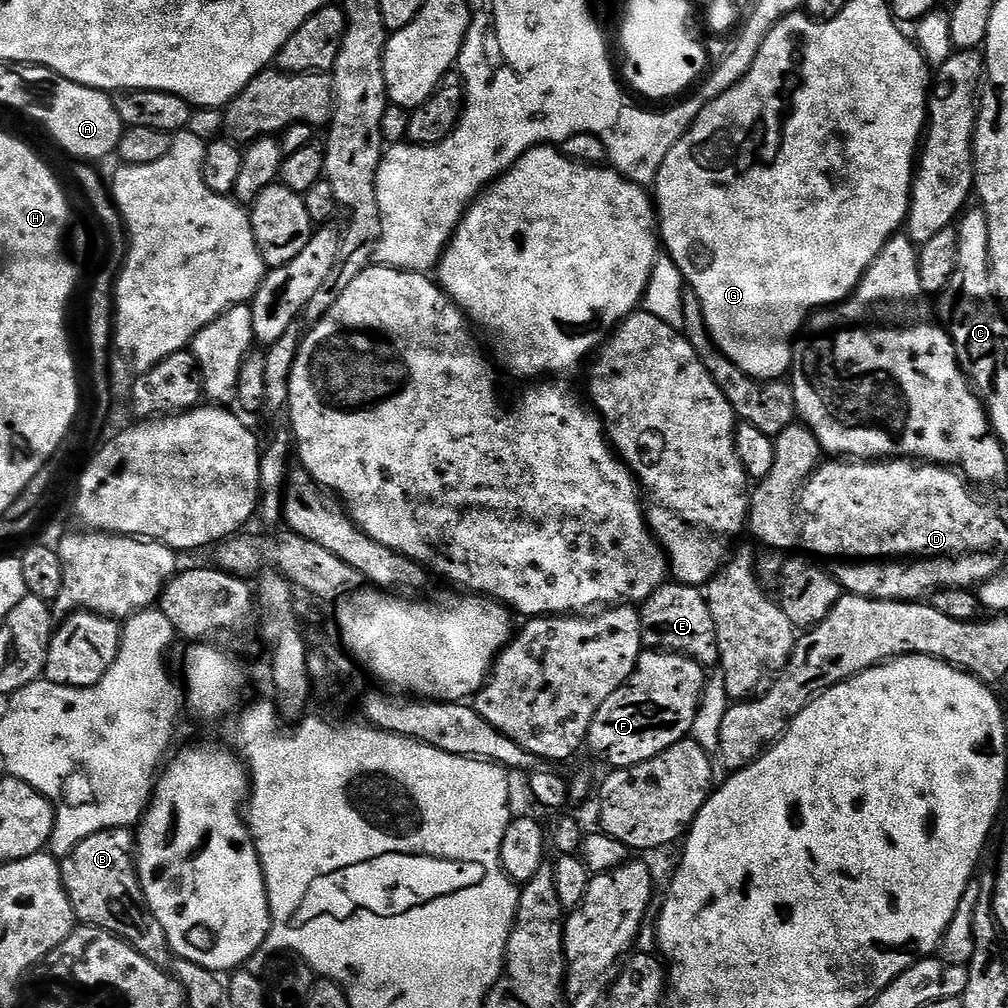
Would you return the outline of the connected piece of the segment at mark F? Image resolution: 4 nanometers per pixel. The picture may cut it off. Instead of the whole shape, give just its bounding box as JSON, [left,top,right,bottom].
[587,650,705,769]

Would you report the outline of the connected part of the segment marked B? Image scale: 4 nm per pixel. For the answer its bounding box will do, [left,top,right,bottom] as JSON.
[60,828,174,969]

